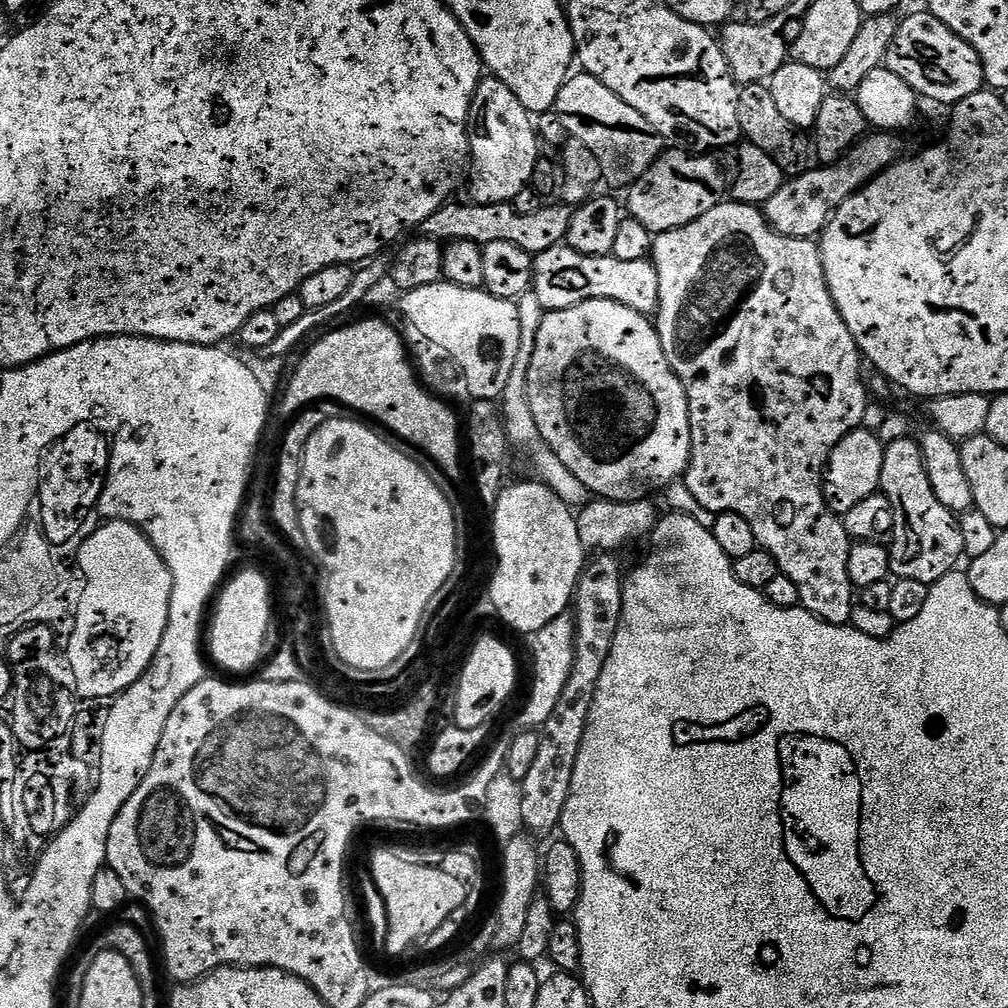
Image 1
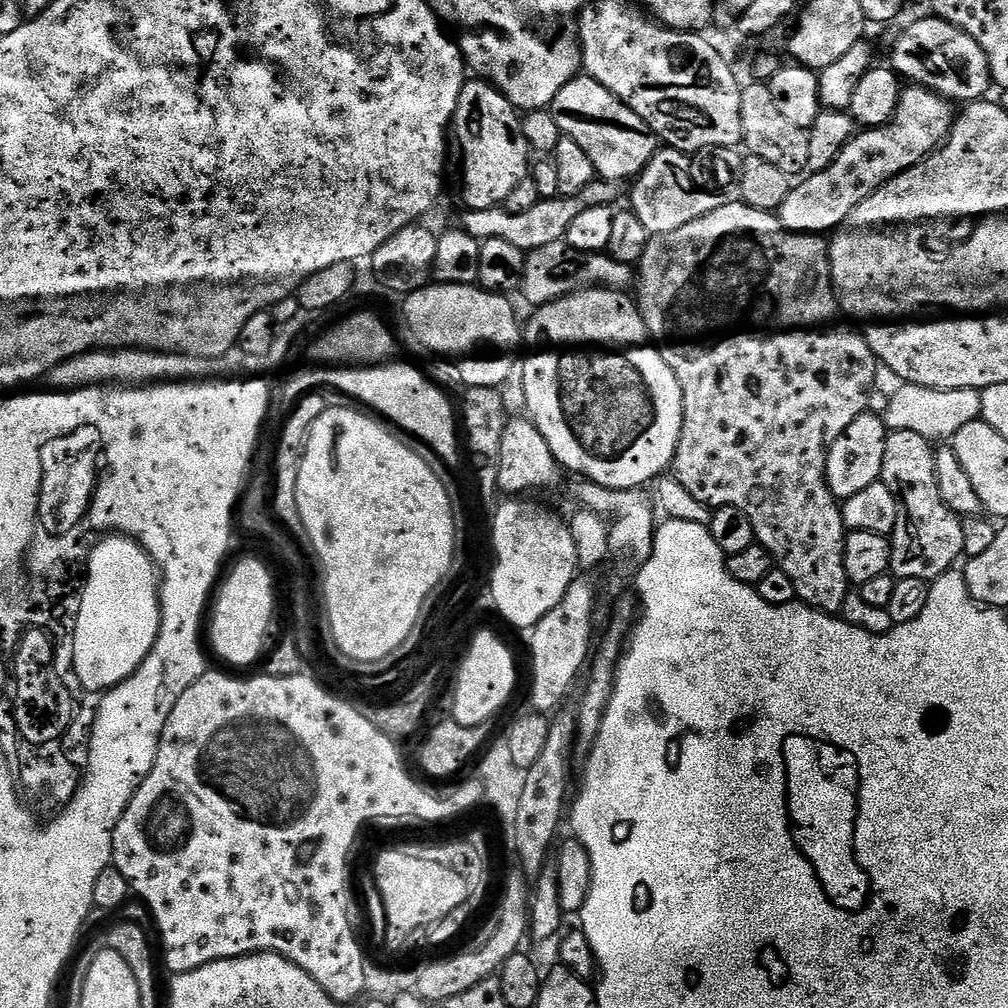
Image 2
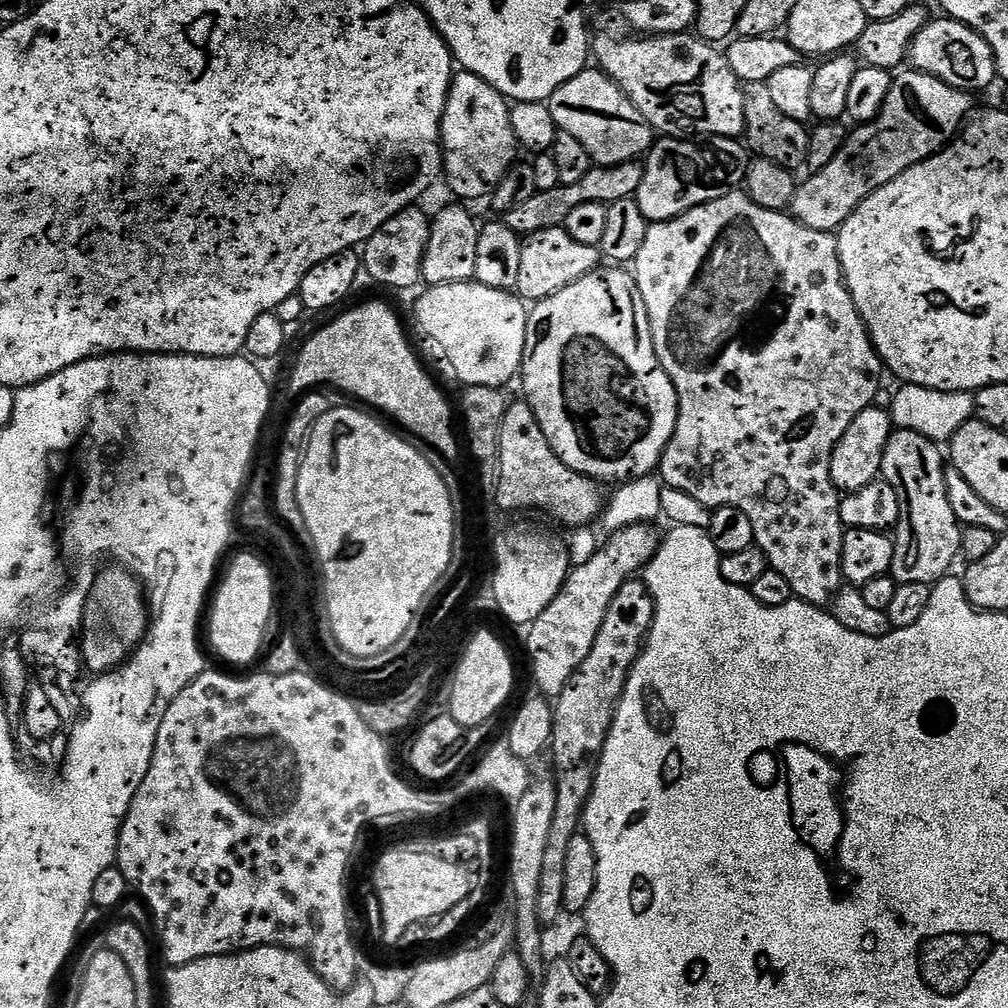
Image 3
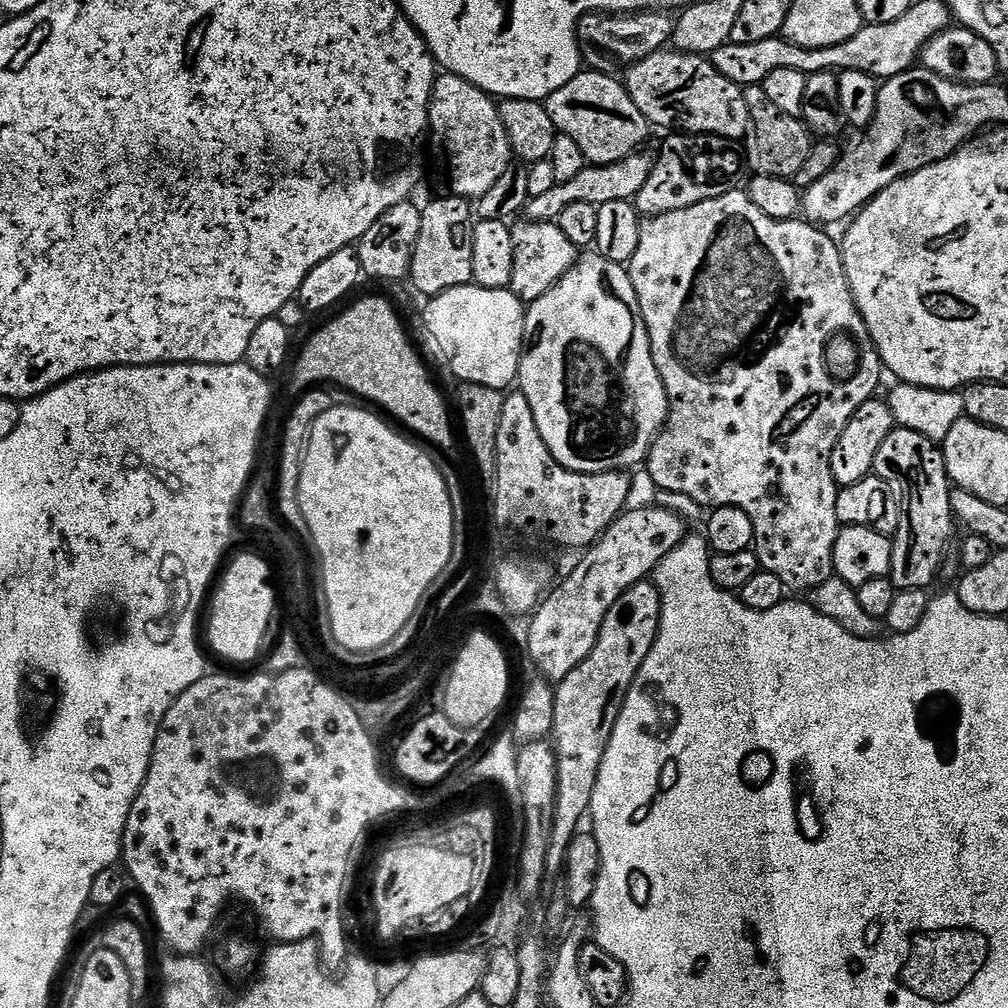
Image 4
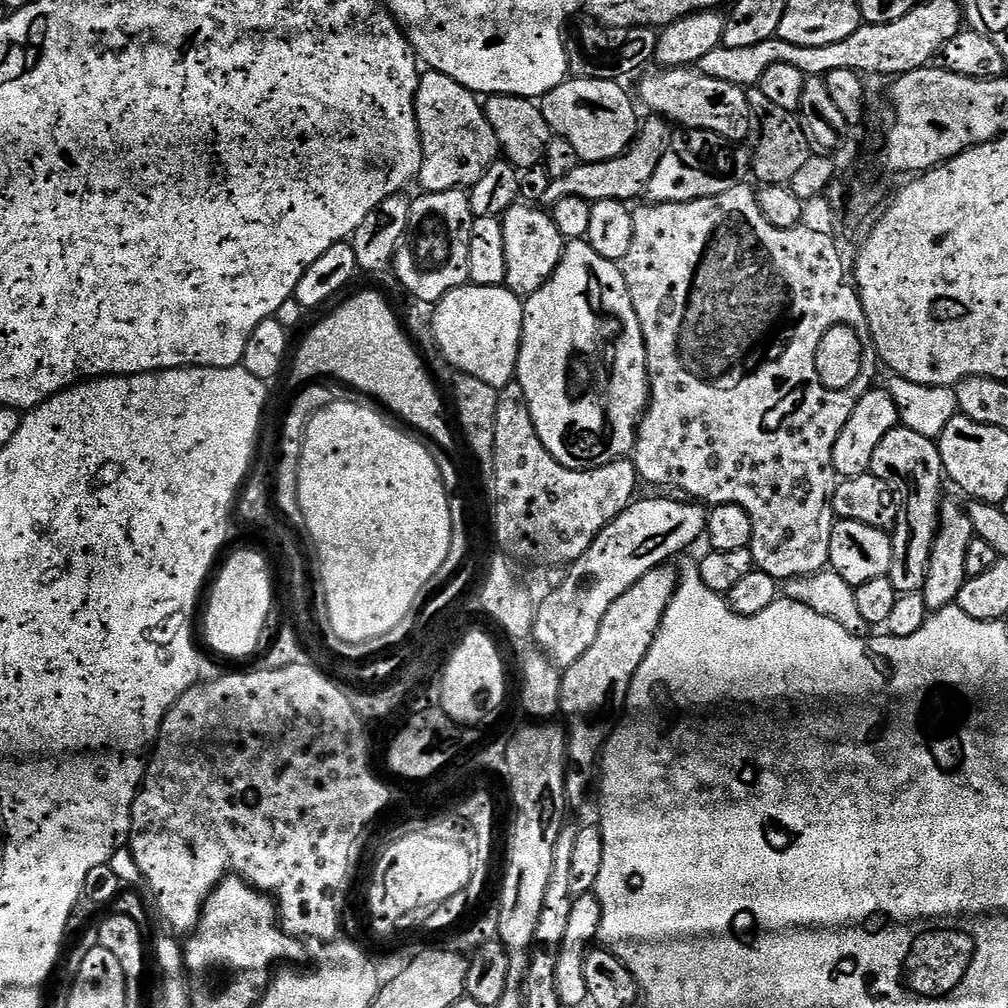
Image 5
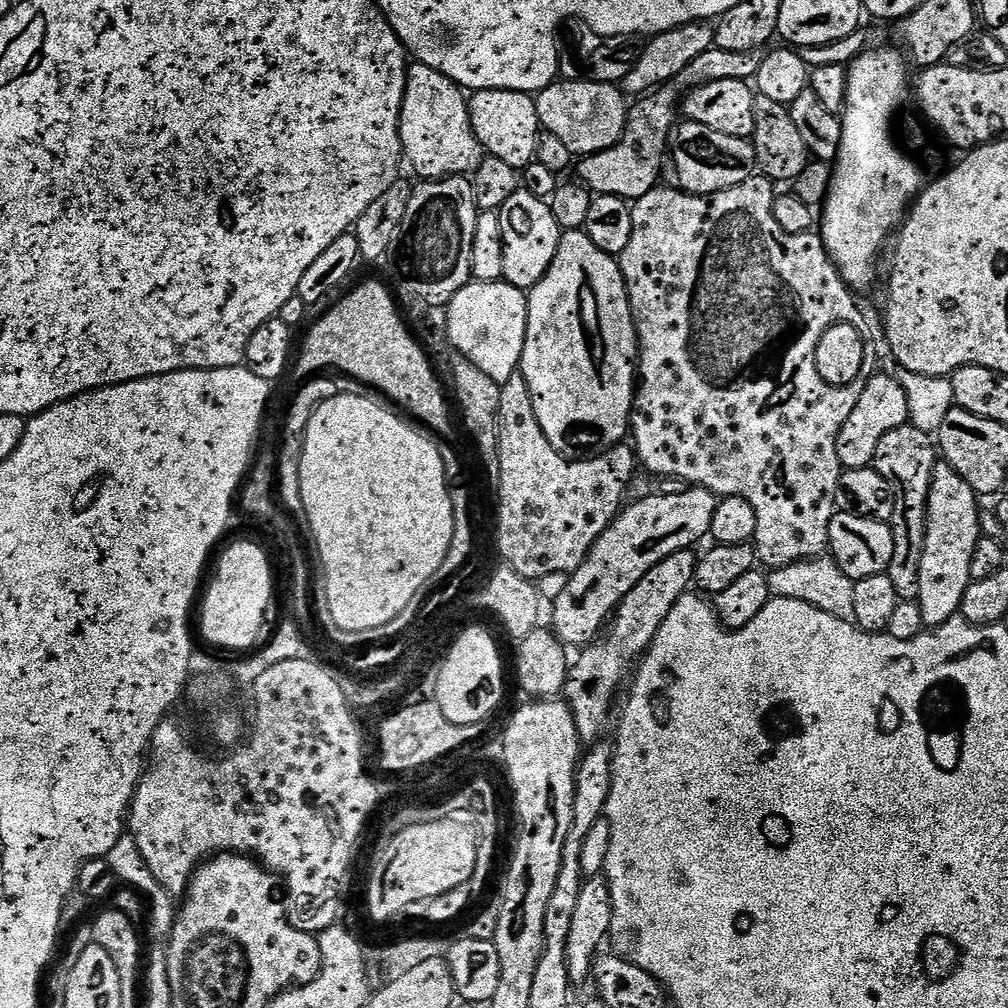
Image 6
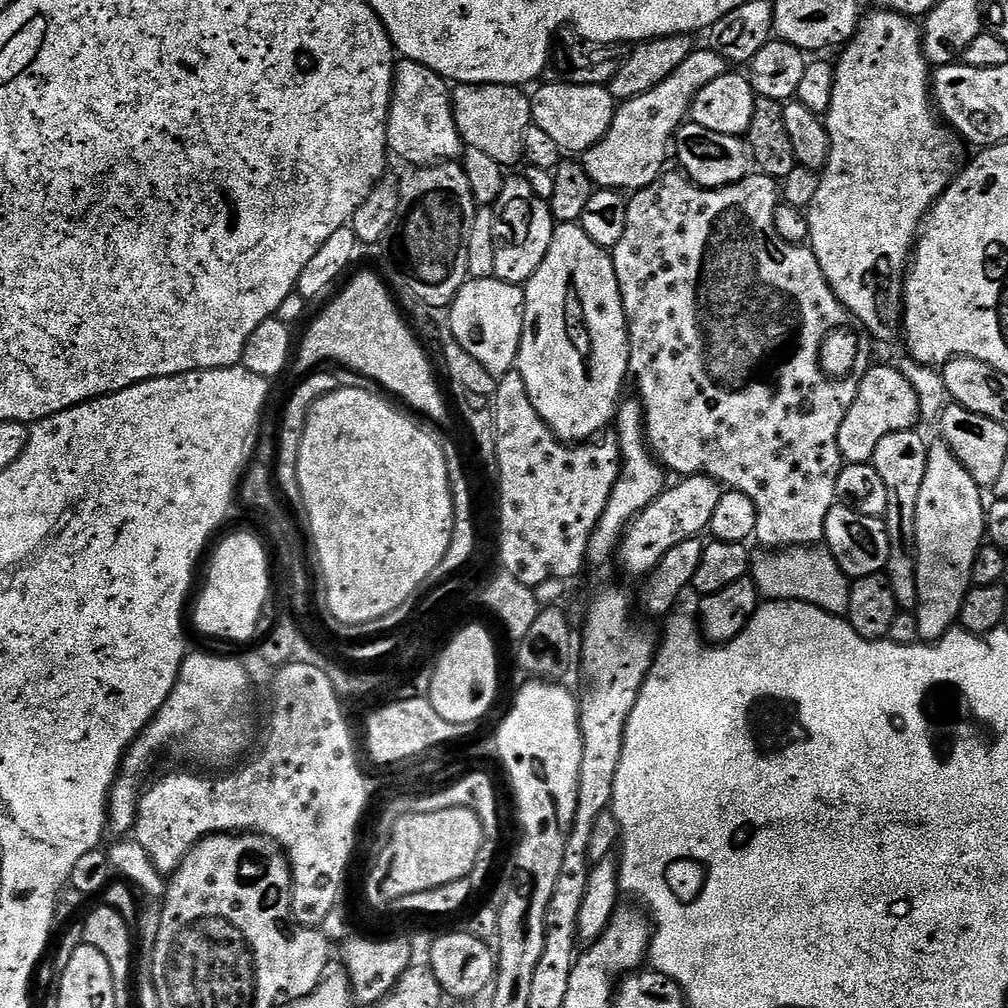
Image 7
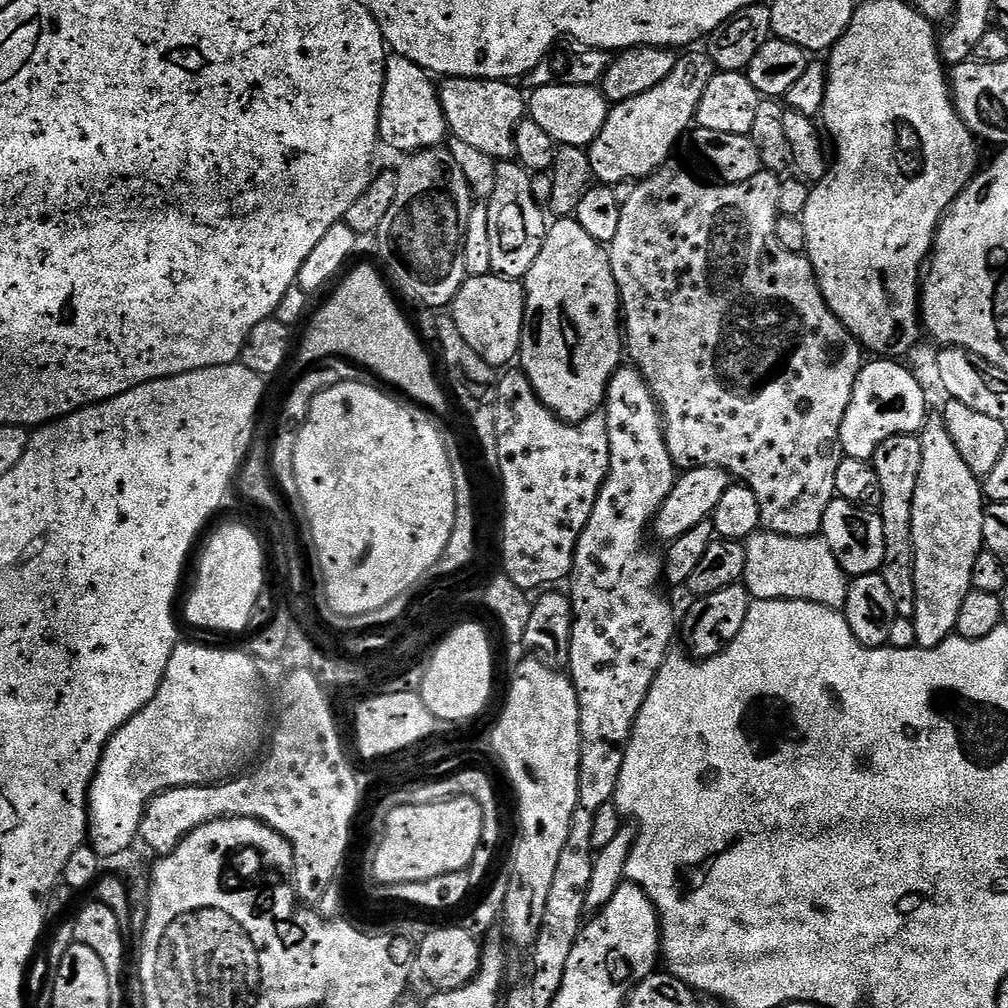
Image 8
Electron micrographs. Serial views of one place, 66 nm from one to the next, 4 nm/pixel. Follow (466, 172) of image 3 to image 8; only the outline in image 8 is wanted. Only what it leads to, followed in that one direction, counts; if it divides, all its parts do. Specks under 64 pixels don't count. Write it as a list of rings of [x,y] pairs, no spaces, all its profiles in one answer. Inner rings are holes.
[[[389,55],[380,103],[380,138],[383,147],[403,154],[425,152],[427,148],[441,147],[449,136],[437,81],[425,68],[410,62],[410,58]]]

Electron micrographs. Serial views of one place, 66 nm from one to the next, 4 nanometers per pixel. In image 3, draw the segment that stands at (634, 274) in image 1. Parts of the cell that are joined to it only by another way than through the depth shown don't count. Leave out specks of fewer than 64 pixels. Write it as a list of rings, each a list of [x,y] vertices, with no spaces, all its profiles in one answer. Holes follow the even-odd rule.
[[[563,227],[531,233],[522,243],[522,271],[518,273],[518,286],[515,291],[525,302],[545,300],[547,296],[558,294],[558,290],[597,271],[601,267],[600,260],[602,261],[602,253],[599,248],[574,242],[574,238],[570,238],[570,234]]]

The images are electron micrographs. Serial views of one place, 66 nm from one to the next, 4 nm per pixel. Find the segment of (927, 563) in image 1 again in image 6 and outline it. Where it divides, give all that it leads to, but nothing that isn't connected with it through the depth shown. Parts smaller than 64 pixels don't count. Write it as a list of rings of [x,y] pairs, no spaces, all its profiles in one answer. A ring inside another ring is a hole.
[[[911,423],[890,430],[882,442],[878,442],[874,467],[886,482],[896,490],[896,505],[890,521],[894,534],[894,558],[890,558],[887,575],[894,582],[901,600],[916,600],[919,594],[919,566],[924,548],[924,521],[927,516],[928,491],[932,472],[938,461],[938,448],[929,433],[912,427]]]

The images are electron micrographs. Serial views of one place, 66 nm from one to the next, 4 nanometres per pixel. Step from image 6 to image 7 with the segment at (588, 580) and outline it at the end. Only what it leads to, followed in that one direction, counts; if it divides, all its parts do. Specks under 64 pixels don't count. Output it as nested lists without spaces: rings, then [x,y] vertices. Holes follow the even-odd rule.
[[[685,476],[673,486],[665,487],[659,498],[654,502],[650,502],[650,506],[646,506],[646,510],[642,510],[632,519],[631,524],[624,529],[623,537],[620,541],[618,549],[618,560],[624,563],[624,568],[632,576],[643,577],[656,567],[656,563],[660,561],[666,554],[666,550],[674,550],[674,546],[678,546],[678,542],[686,542],[687,540],[699,537],[700,531],[707,529],[711,525],[714,518],[714,509],[718,507],[718,498],[722,491],[722,485],[716,480],[711,480],[708,476]]]

